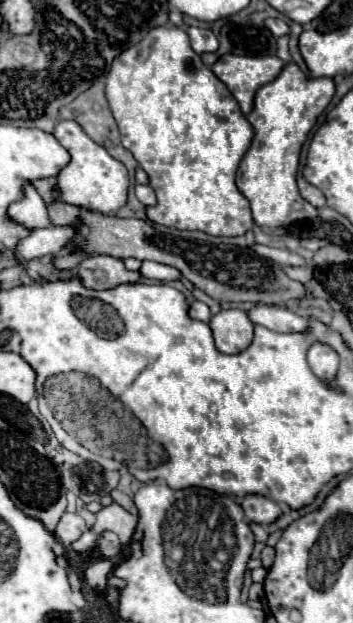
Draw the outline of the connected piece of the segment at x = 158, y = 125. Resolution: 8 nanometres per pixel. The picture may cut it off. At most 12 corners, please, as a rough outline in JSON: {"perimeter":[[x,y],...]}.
{"perimeter":[[185,30],[113,60],[105,96],[169,228],[253,228],[253,128]]}

